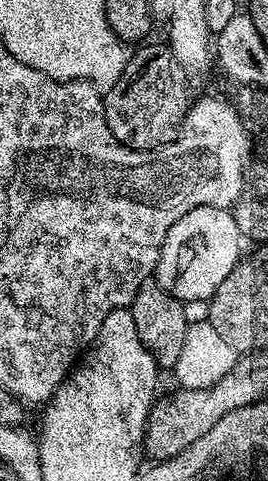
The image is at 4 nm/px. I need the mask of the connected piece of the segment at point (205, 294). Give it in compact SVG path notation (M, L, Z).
M199 205L195 210L183 214L171 230L161 247L155 279L163 290L167 290L176 300L208 300L213 292L231 274L231 270L242 259L241 231L235 226L235 218L228 208Z

